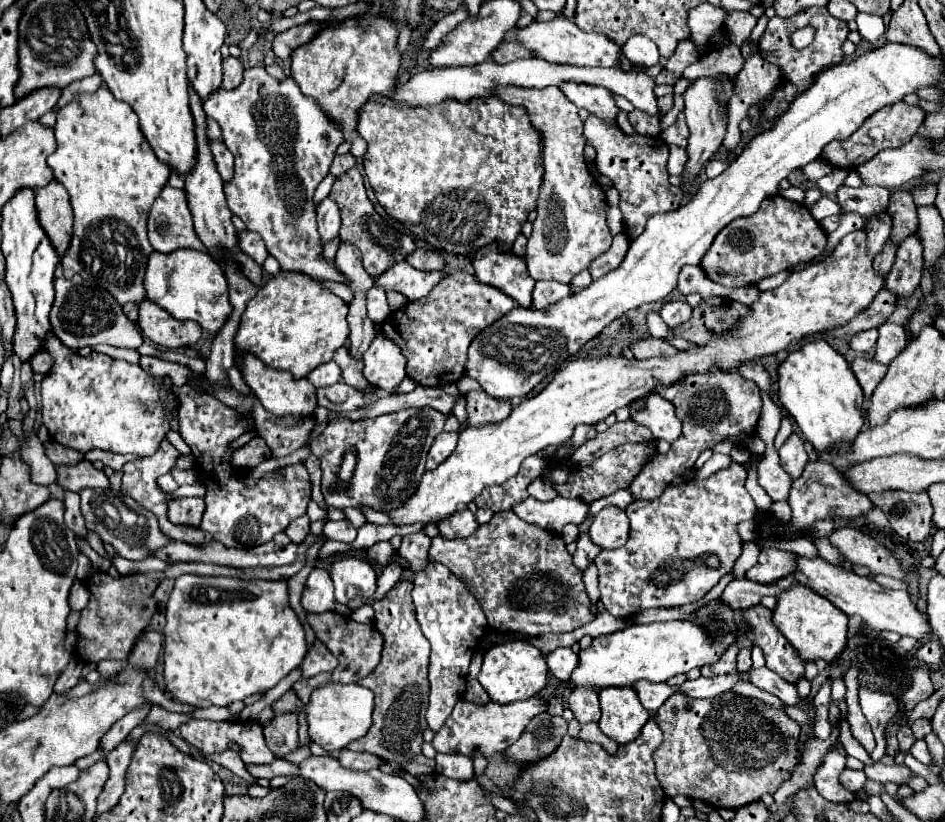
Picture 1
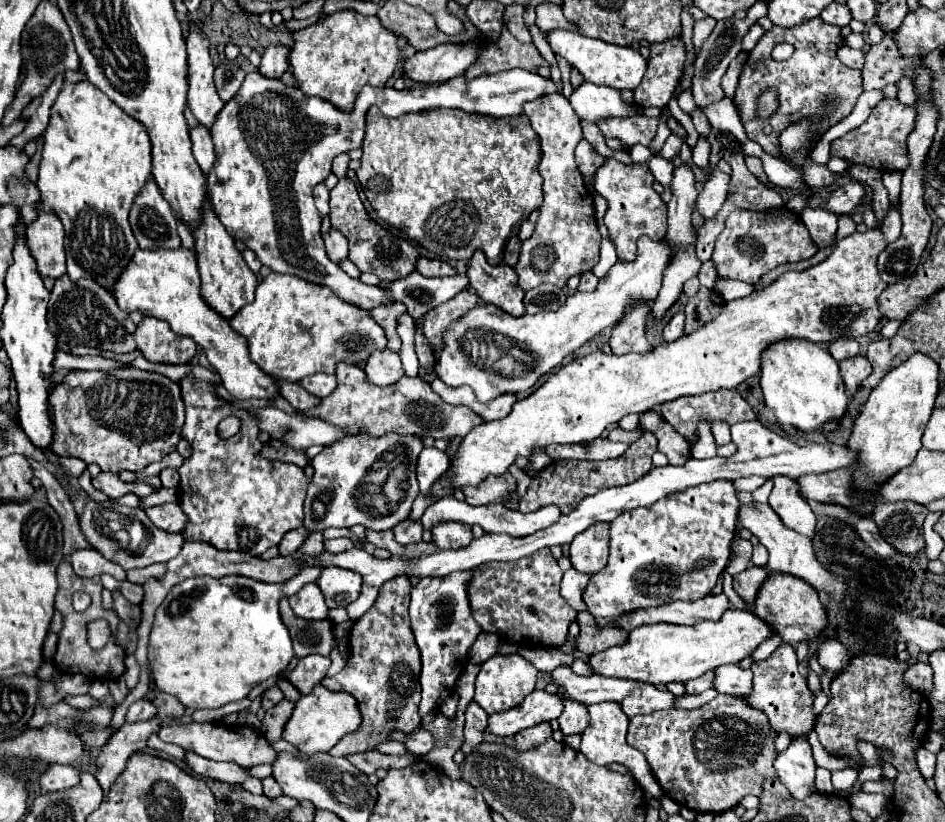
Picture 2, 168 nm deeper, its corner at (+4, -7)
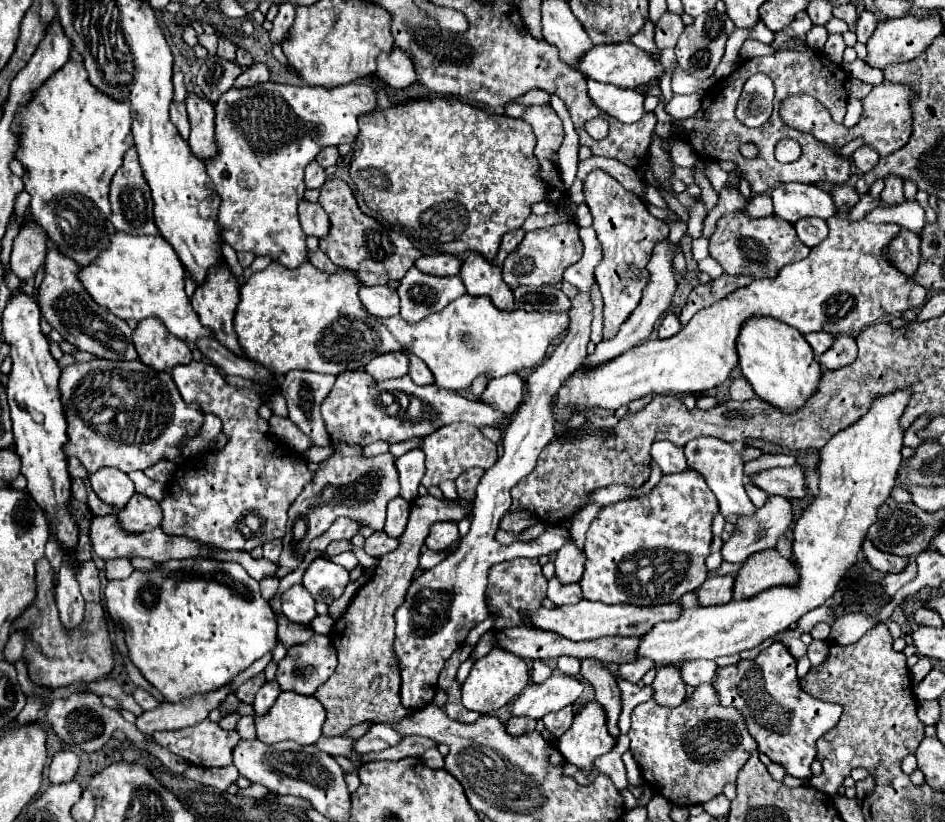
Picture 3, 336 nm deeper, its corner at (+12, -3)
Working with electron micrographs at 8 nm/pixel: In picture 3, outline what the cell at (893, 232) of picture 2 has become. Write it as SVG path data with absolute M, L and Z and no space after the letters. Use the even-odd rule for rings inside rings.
M887 176L885 178L885 188L881 192L881 208L897 206L901 202L905 202L905 196L903 196L903 178Z

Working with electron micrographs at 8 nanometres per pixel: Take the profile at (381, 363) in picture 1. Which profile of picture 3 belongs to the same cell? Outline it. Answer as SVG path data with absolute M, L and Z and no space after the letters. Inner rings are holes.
M403 352L381 354L365 366L365 372L369 372L377 382L395 380L409 372L409 358Z

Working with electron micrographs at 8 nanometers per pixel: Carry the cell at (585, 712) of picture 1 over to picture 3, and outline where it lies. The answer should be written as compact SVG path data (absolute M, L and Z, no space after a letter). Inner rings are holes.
M567 706L567 708L561 708L559 712L553 712L553 714L543 716L543 724L545 724L545 728L547 728L553 736L559 738L559 736L565 734L565 732L569 730L569 726L573 724L573 716L575 716L573 706Z

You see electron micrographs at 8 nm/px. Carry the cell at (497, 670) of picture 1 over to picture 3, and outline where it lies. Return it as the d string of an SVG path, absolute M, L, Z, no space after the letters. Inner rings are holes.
M493 648L487 656L479 658L473 664L467 680L463 682L463 686L461 686L463 706L469 710L475 710L479 714L489 714L501 706L505 706L515 696L519 696L519 692L527 686L527 680L529 680L529 674L527 674L527 664L523 662L523 658L519 658L507 650L501 650L501 648Z

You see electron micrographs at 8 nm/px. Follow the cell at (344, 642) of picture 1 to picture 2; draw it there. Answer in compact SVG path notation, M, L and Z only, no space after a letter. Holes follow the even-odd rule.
M283 598L283 602L279 602L279 612L281 612L281 618L283 618L285 626L291 632L293 648L295 648L295 656L297 658L303 658L307 654L329 656L331 650L339 648L343 660L349 662L351 650L349 650L349 644L347 644L347 636L343 636L337 642L331 620L317 620L317 622L313 622L313 620L299 618L291 610L287 598Z

